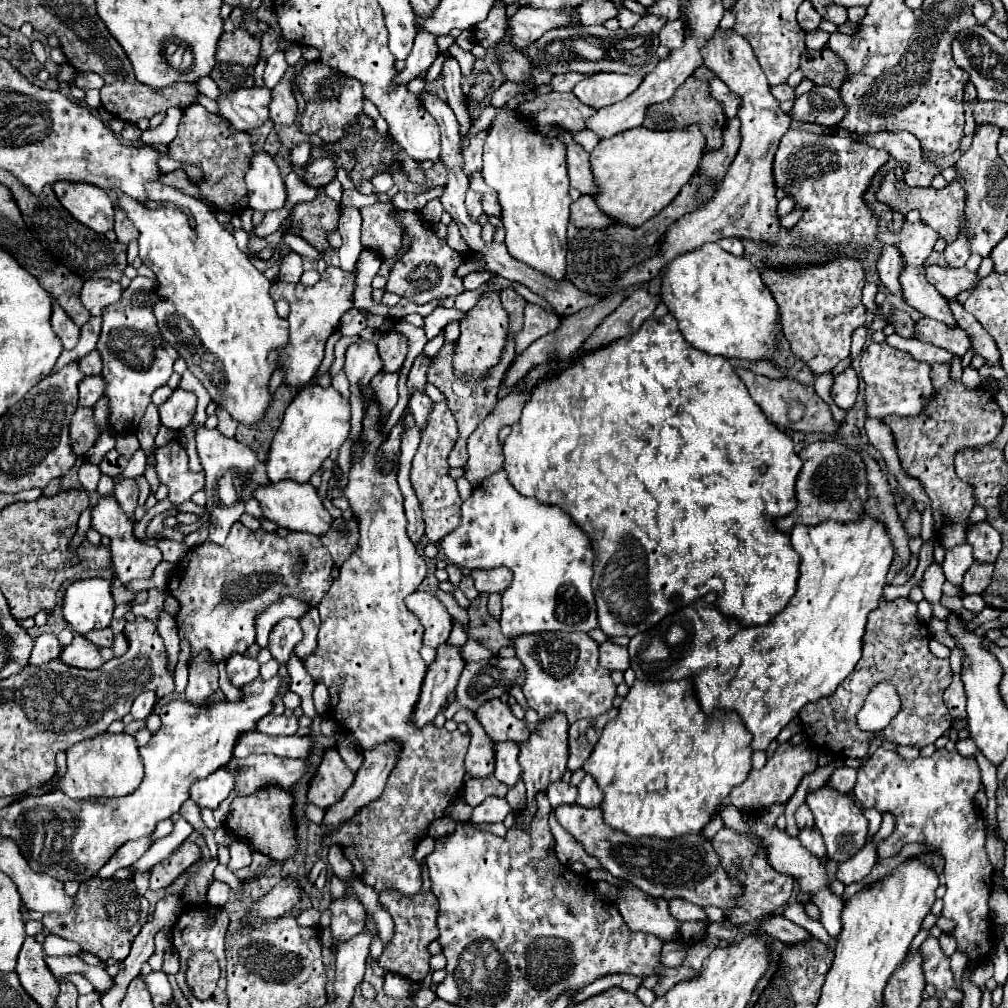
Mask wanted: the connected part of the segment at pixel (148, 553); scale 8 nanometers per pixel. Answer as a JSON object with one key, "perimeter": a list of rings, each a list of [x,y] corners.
{"perimeter":[[[108,494],[108,496],[102,496],[98,500],[98,504],[92,508],[92,528],[98,530],[102,536],[108,536],[112,540],[110,544],[110,552],[112,552],[112,562],[114,562],[114,572],[116,572],[116,578],[126,584],[134,578],[150,578],[152,576],[152,570],[154,566],[162,560],[162,552],[158,546],[148,546],[146,542],[138,542],[132,534],[132,522],[124,516],[118,500],[114,494]]]}

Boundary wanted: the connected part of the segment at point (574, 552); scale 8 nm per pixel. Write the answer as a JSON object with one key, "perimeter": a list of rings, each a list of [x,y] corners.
{"perimeter":[[[494,472],[476,486],[468,500],[462,502],[462,522],[460,526],[442,538],[440,548],[450,564],[464,566],[470,570],[506,566],[512,570],[514,578],[510,586],[502,592],[502,614],[500,626],[502,634],[510,640],[522,634],[538,632],[562,632],[562,630],[582,630],[590,632],[598,626],[594,596],[590,588],[594,554],[588,536],[572,522],[566,512],[554,506],[538,504],[532,498],[524,498],[506,478],[506,472]]]}

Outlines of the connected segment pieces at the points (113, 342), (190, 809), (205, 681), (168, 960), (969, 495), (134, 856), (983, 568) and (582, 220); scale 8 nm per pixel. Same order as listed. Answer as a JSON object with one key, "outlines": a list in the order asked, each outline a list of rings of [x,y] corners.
{"outlines":[[[[138,276],[122,292],[122,300],[104,308],[104,324],[96,344],[96,350],[102,356],[102,376],[106,380],[108,396],[108,422],[116,434],[136,434],[138,424],[144,416],[150,396],[158,386],[164,386],[172,374],[172,366],[178,360],[178,352],[170,344],[162,342],[158,336],[158,324],[154,320],[152,308],[132,308],[132,294],[138,289],[138,301],[147,301],[144,293],[153,292],[157,284],[147,277]]],[[[186,800],[186,802],[182,804],[182,808],[180,808],[180,816],[182,816],[184,820],[188,820],[198,832],[202,832],[202,834],[206,836],[206,840],[212,838],[212,832],[204,826],[204,822],[202,822],[202,818],[200,818],[200,808],[198,808],[192,800]]],[[[196,658],[188,666],[188,686],[186,700],[192,704],[206,704],[206,700],[218,690],[218,668],[216,664],[206,662],[204,658]]],[[[168,950],[170,952],[165,952],[162,971],[168,975],[175,975],[180,970],[179,955],[175,950]]],[[[946,364],[932,366],[930,378],[934,380],[936,396],[918,416],[890,416],[886,424],[890,426],[900,464],[906,474],[918,478],[932,500],[932,516],[934,516],[934,534],[936,542],[942,544],[944,550],[956,548],[966,544],[966,530],[970,512],[976,504],[974,500],[974,486],[954,472],[954,456],[962,448],[978,448],[980,444],[988,444],[994,440],[1002,428],[1004,414],[994,402],[992,394],[984,392],[982,388],[968,390],[962,382],[952,382],[948,378],[950,368]]],[[[148,836],[148,838],[142,838],[142,840],[134,840],[134,842],[130,842],[130,844],[124,844],[124,846],[118,848],[118,852],[114,852],[114,856],[100,868],[98,878],[102,878],[102,880],[112,878],[116,870],[134,864],[134,862],[146,852],[146,848],[150,848],[150,844],[152,844],[150,836]]],[[[974,562],[964,574],[964,584],[962,584],[964,592],[966,594],[982,594],[992,580],[992,570],[994,570],[994,564]]],[[[580,196],[570,206],[570,222],[576,228],[604,228],[612,224],[612,220],[596,206],[592,196]]]]}

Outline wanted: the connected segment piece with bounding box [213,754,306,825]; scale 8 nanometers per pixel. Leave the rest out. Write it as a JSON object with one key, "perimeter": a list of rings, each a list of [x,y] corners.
{"perimeter":[[[250,754],[248,758],[232,758],[228,762],[230,770],[238,770],[238,788],[224,800],[219,807],[213,811],[215,821],[218,825],[223,825],[230,810],[230,804],[238,796],[250,796],[256,794],[262,788],[268,786],[280,786],[280,788],[290,788],[296,784],[302,774],[304,774],[304,760],[290,760],[290,758],[280,758],[274,754]]]}

